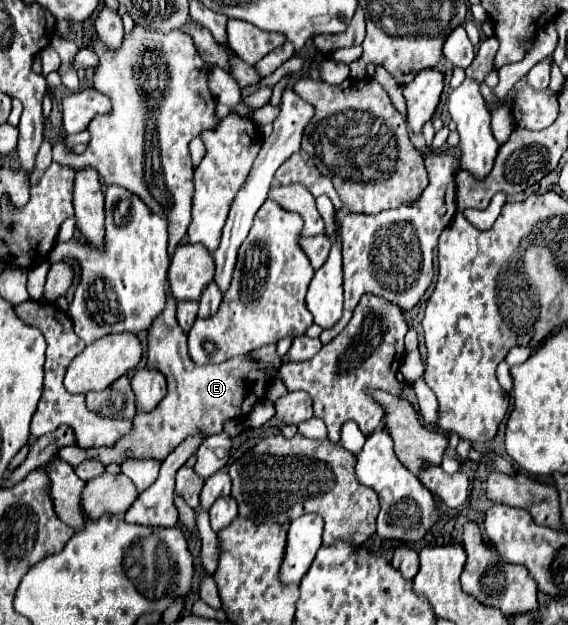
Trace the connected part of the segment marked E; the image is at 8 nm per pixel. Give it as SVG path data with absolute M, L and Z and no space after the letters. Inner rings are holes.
M168 294L168 302L164 312L154 320L148 332L148 364L156 364L158 370L168 380L168 392L162 402L150 412L136 412L132 418L132 432L122 436L118 444L110 448L94 448L82 450L77 445L63 447L56 458L66 460L71 466L78 466L82 460L96 458L104 466L124 460L144 460L154 458L162 462L176 446L180 446L188 436L212 436L222 432L226 420L244 420L252 408L264 400L266 388L272 378L268 376L268 368L280 368L282 356L276 352L276 344L262 346L252 356L238 356L222 362L222 364L198 366L190 360L186 350L186 334L178 328L174 320L176 300Z

